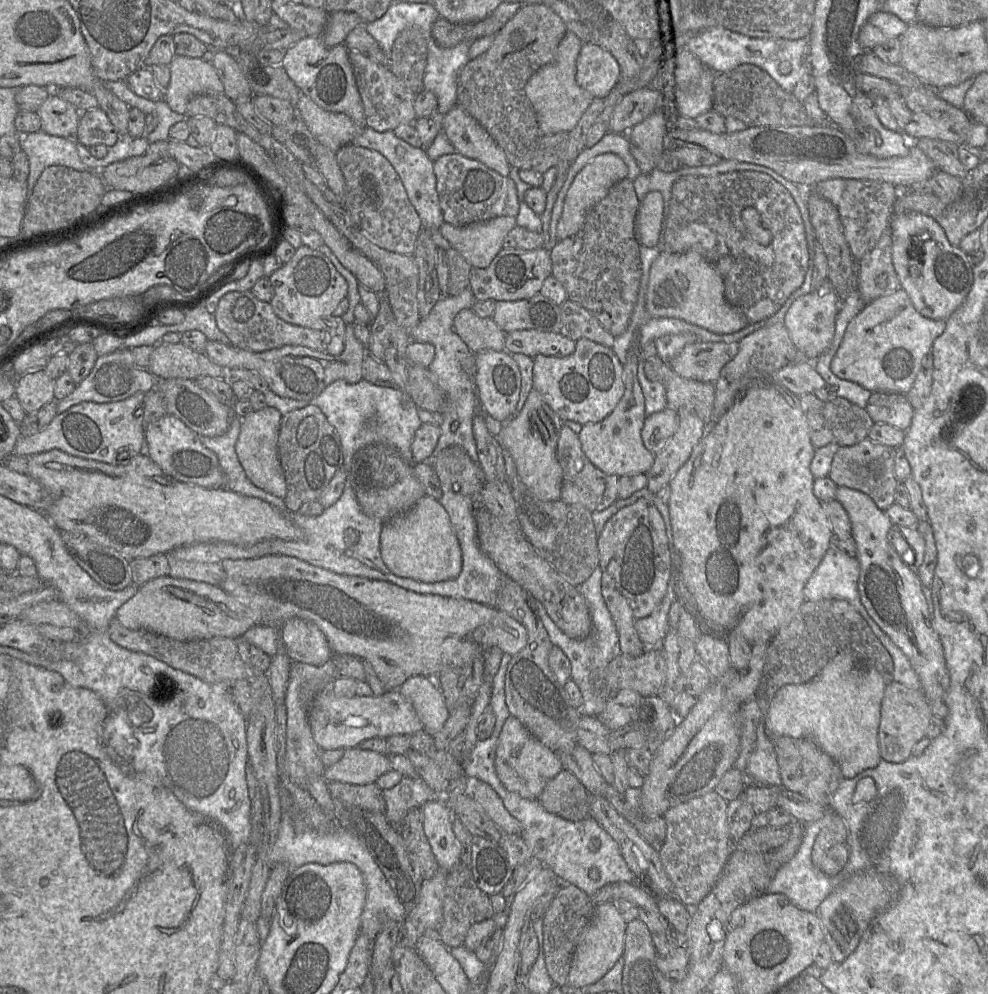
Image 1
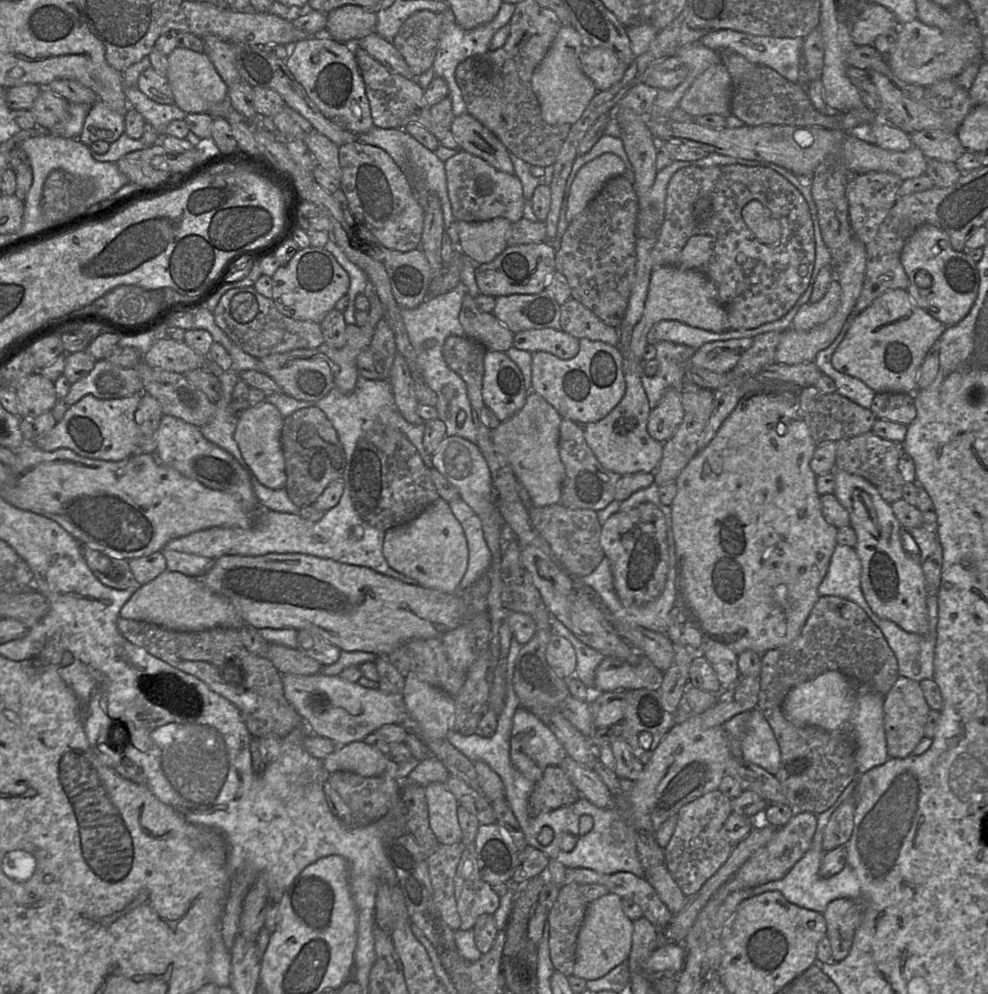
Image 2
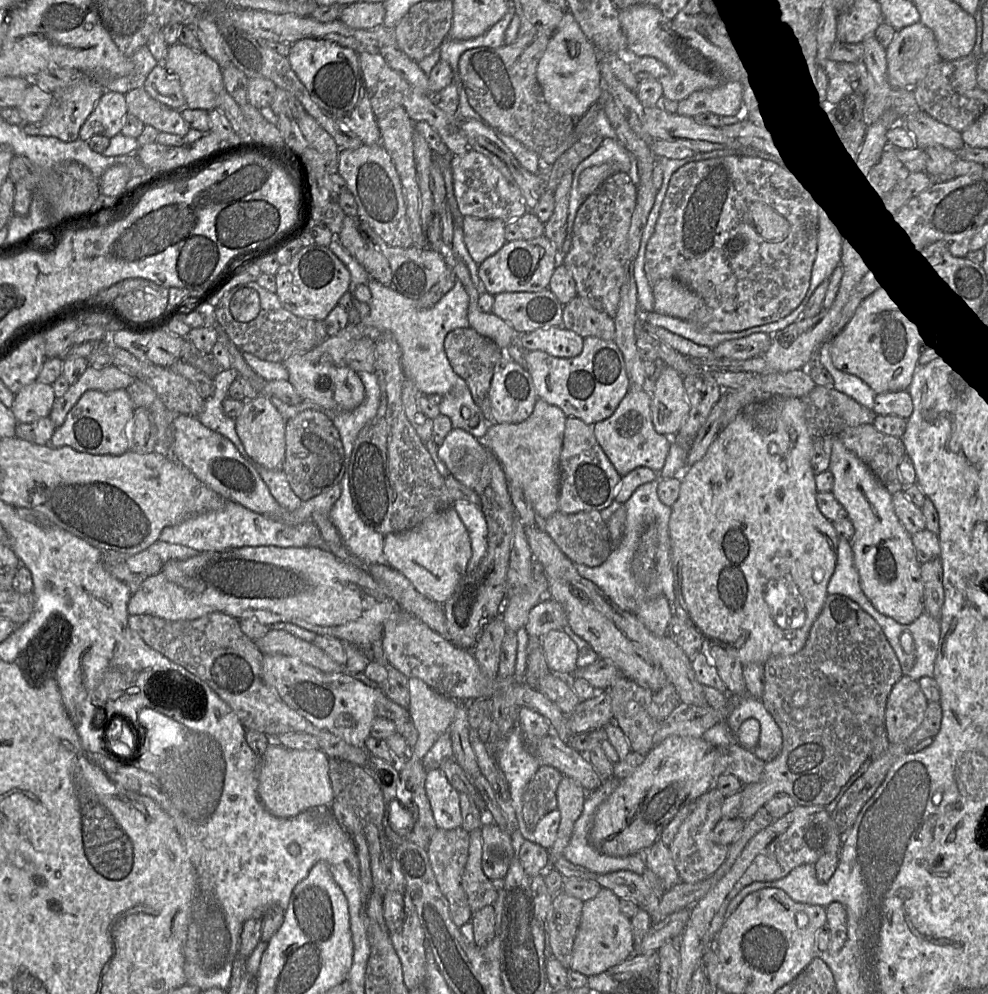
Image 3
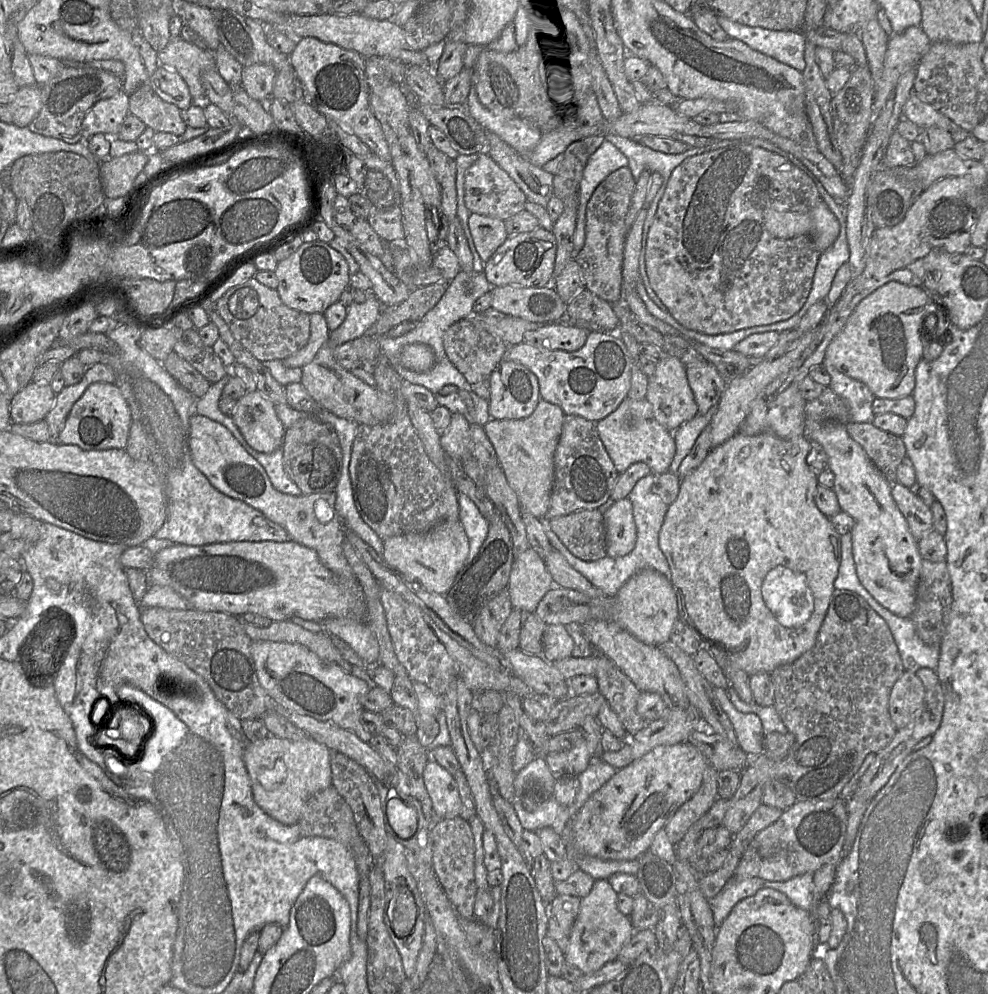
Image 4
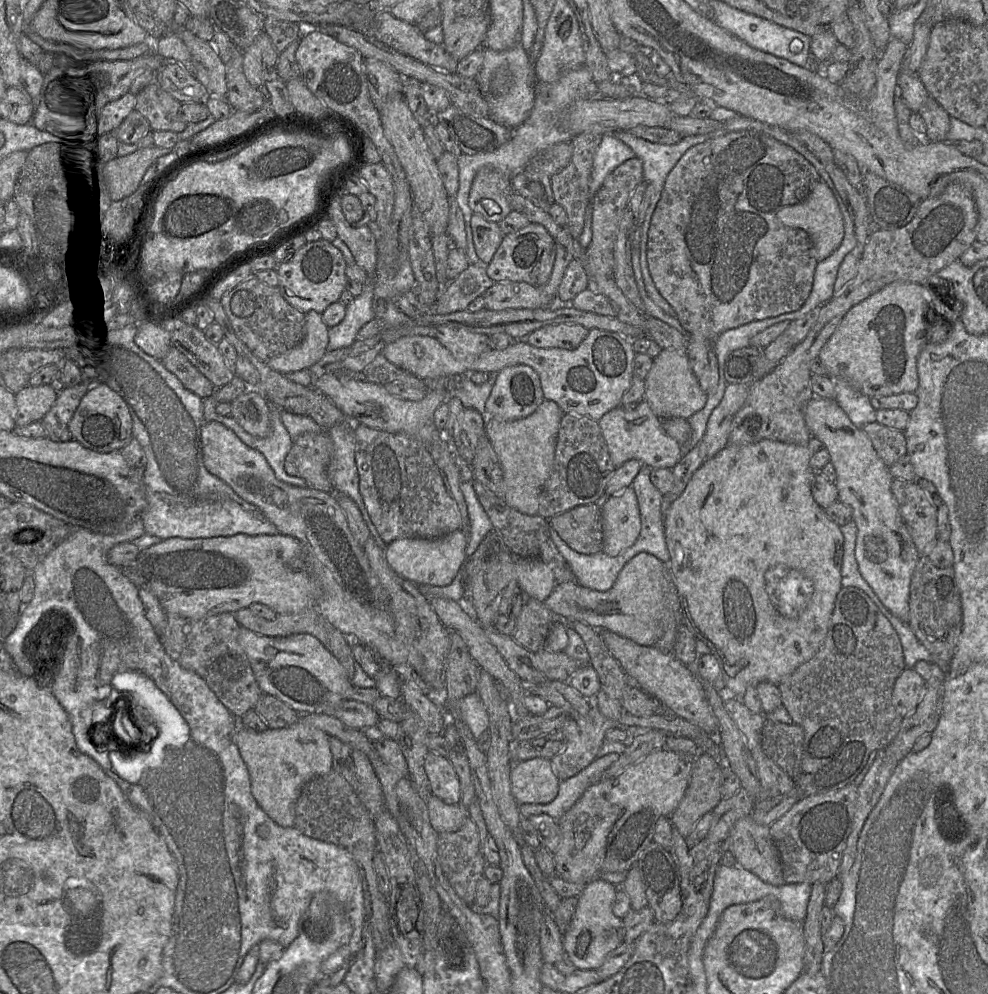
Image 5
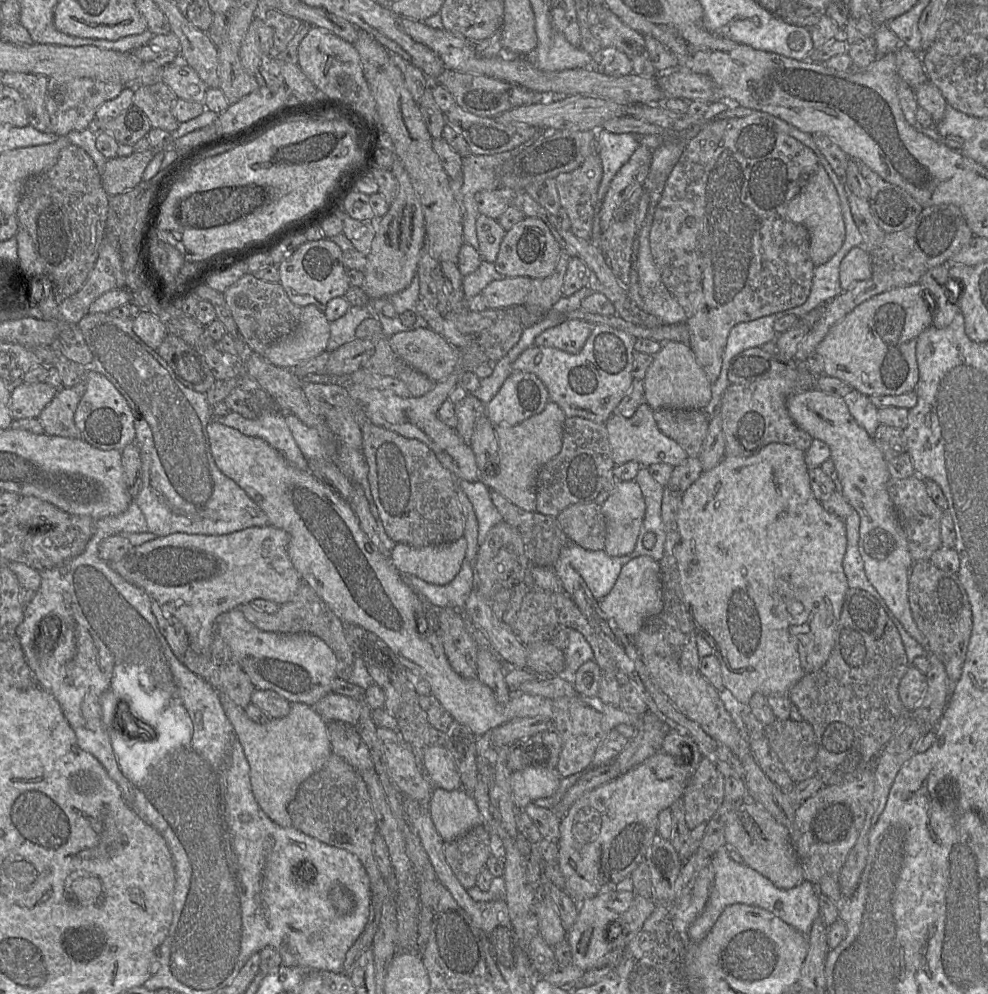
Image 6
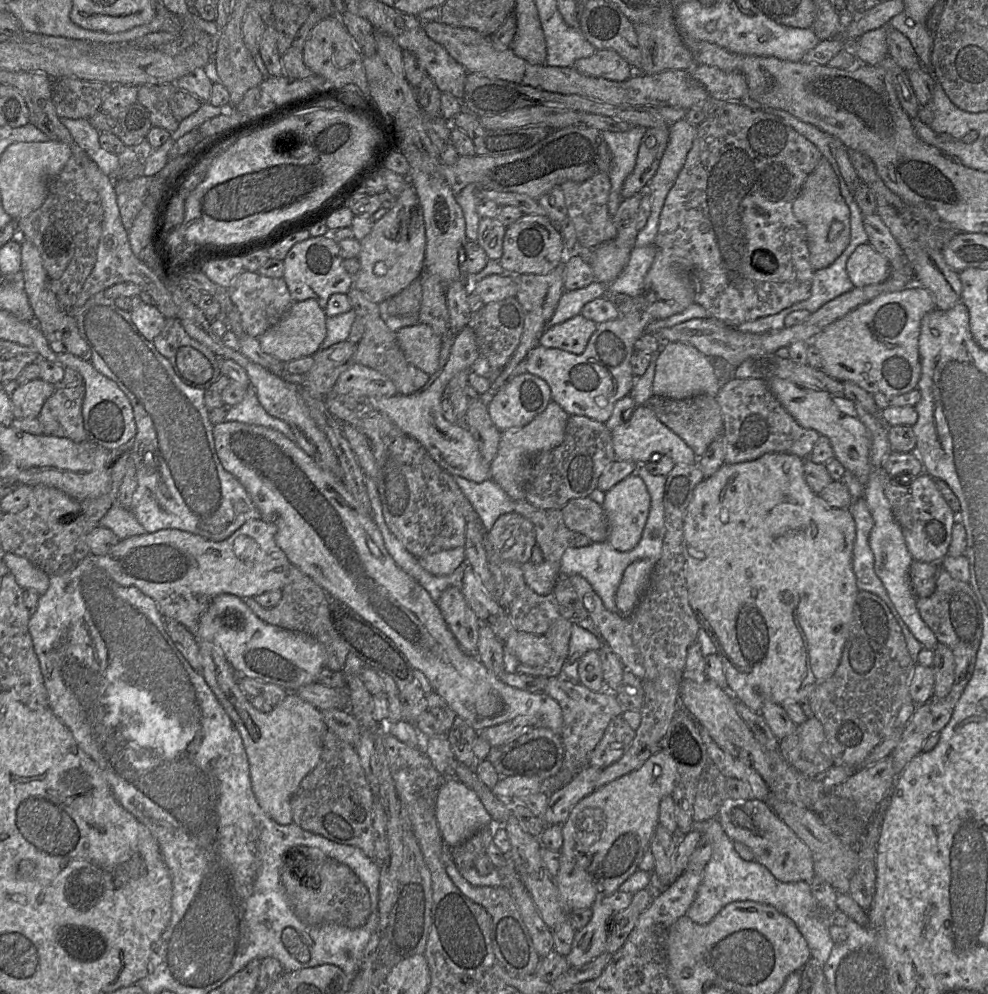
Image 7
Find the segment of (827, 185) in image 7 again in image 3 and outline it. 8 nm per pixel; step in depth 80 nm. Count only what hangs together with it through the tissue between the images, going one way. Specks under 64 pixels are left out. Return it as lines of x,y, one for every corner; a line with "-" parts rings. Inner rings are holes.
754,202
749,213
757,232
769,242
781,242
789,234
790,224
786,218
772,207
762,202

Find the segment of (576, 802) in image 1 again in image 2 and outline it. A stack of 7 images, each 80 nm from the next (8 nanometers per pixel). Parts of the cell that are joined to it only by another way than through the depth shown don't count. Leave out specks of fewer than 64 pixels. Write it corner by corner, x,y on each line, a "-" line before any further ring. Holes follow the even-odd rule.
548,766
541,778
534,783
527,801
527,813
534,818
583,797
559,766

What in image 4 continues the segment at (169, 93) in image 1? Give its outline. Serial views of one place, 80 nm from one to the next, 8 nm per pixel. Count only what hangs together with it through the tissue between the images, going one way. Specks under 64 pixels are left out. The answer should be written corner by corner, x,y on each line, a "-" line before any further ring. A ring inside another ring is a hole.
171,37
167,46
157,53
159,64
177,71
189,87
192,103
204,109
208,99
201,83
201,74
216,67
214,53
186,43
180,37

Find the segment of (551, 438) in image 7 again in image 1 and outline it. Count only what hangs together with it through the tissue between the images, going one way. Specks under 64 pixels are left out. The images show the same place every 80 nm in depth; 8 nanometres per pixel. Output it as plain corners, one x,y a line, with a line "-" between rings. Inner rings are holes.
532,388
520,413
503,423
500,433
495,437
512,457
521,480
542,501
560,499
562,469
556,450
563,423
539,392

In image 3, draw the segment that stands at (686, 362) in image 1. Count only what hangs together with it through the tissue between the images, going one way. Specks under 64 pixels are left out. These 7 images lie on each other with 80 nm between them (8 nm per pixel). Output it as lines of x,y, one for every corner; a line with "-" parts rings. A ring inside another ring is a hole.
759,332
747,337
721,342
712,348
716,357
745,360
763,356
770,347
772,335

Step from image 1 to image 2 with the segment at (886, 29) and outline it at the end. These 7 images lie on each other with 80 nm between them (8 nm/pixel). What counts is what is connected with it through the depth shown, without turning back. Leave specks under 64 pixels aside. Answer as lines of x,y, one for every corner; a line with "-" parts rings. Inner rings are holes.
869,2
854,23
851,37
856,45
873,45
877,36
898,27
896,16
891,11

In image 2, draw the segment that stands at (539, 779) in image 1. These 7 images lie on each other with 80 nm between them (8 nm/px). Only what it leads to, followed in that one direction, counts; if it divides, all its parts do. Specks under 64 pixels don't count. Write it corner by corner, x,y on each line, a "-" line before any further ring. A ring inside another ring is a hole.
519,707
513,716
510,737
510,759
512,764
530,781
537,782
548,766
558,766
566,756
565,749
550,729
537,716

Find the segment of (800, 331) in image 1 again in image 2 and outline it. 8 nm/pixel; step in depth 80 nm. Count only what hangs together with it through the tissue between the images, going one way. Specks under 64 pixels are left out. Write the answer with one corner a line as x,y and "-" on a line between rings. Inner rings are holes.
834,268
834,279
830,282
825,296
816,303
806,303
796,313
791,328
807,331
826,322
836,311
841,299
841,286
836,279
837,270

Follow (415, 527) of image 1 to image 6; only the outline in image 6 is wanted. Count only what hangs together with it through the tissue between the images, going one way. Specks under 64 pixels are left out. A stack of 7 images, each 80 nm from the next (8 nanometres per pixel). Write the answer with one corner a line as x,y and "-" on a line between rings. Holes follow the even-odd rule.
463,537
449,543
413,547
396,543
389,558
400,573
408,573
436,584
449,583
459,572
466,557
466,539

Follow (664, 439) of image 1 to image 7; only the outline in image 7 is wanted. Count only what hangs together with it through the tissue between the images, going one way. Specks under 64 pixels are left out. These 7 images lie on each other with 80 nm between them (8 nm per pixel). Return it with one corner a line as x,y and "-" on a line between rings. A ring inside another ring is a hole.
680,341
664,342
656,359
655,375
652,384
653,395
672,399
685,399
699,394
717,396
720,389
715,374
714,361
694,346

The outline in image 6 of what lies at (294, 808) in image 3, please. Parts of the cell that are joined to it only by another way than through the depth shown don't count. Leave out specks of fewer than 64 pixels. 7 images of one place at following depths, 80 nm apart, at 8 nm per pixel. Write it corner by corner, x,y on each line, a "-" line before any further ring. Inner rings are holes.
219,693
219,698
248,760
256,801
272,821
282,827
291,827
288,806
300,784
321,769
333,753
327,721
314,707
294,703
287,716
257,724
247,716
244,708
235,704
227,695

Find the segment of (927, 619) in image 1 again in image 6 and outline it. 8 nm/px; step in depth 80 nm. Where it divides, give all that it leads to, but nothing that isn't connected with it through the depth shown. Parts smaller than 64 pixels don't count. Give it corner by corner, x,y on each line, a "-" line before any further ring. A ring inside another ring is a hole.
813,387
789,395
786,407
798,427
813,439
821,440
829,446
830,459
838,474
838,489
860,517
858,548
865,574
909,635
927,650
927,640
911,613
908,588
914,560
909,552
905,531
888,494
887,484
891,476
883,453
853,418
843,397

